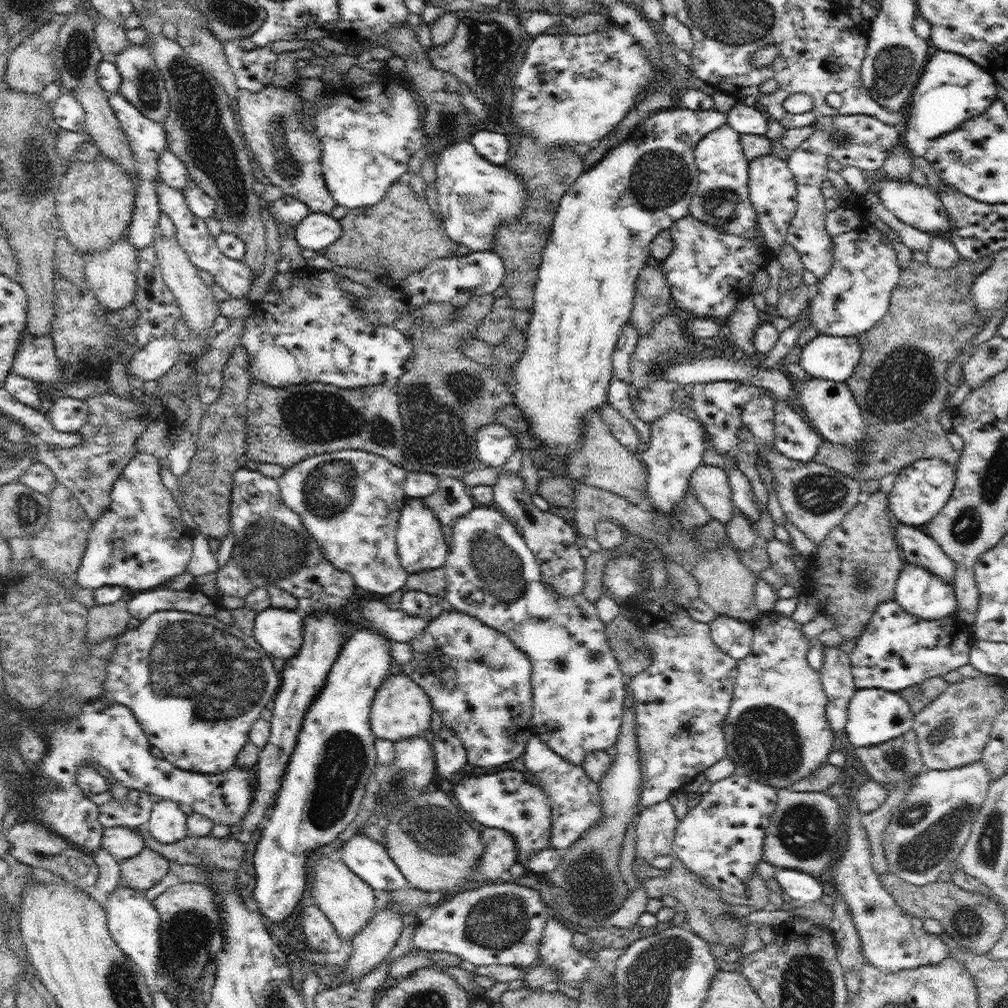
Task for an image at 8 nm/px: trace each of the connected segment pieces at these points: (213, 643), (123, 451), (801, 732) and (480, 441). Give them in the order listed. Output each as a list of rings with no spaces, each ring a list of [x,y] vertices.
[[[178,610],[159,611],[142,621],[134,630],[126,628],[124,635],[117,636],[116,652],[111,656],[107,666],[107,677],[104,681],[104,692],[99,696],[98,701],[114,701],[127,706],[142,725],[148,742],[162,751],[164,759],[170,764],[177,766],[180,770],[187,770],[202,774],[218,774],[230,770],[238,758],[238,753],[249,741],[249,732],[253,722],[260,718],[262,708],[271,707],[276,693],[281,685],[281,674],[272,666],[267,652],[256,642],[253,634],[244,632],[240,627],[222,623],[216,617],[204,616],[202,614],[190,613]]]
[[[112,389],[84,402],[88,407],[88,420],[78,430],[81,443],[68,448],[57,446],[50,450],[44,441],[36,439],[34,461],[42,462],[54,474],[57,482],[68,488],[78,499],[89,519],[96,522],[110,506],[111,490],[115,482],[132,458],[139,453],[136,443],[146,430],[147,422],[145,410],[138,406],[137,398],[120,398]]]
[[[774,610],[767,611],[760,614],[760,616],[753,622],[753,639],[751,651],[746,658],[737,661],[738,674],[736,675],[735,685],[733,688],[733,697],[731,700],[731,707],[727,717],[723,720],[723,733],[725,734],[727,757],[734,761],[736,768],[744,769],[744,774],[751,778],[752,782],[761,782],[766,786],[776,788],[785,788],[786,790],[793,790],[793,784],[796,784],[803,778],[808,778],[820,765],[827,762],[828,755],[832,751],[832,744],[834,742],[834,732],[832,732],[832,725],[829,723],[827,711],[827,694],[822,688],[822,681],[819,671],[814,670],[807,661],[807,654],[810,650],[812,642],[806,638],[802,633],[802,626],[800,622],[792,620],[792,617],[783,617],[777,615]]]
[[[498,422],[481,426],[476,433],[478,461],[484,467],[500,469],[515,453],[517,438]]]

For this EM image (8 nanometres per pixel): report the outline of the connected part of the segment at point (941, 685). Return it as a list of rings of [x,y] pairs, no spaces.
[[[935,676],[920,684],[900,690],[899,693],[908,702],[913,714],[916,715],[941,696],[948,687],[949,683],[942,676]]]

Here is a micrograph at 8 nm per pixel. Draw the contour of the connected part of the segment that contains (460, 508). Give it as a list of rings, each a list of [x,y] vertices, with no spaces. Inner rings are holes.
[[[442,478],[437,489],[423,498],[424,504],[436,514],[436,518],[444,526],[453,527],[456,517],[464,516],[477,503],[464,491],[462,479]]]

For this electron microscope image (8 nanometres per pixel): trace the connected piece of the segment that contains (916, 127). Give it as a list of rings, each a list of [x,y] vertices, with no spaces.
[[[933,50],[910,96],[902,140],[911,154],[925,156],[933,140],[982,114],[997,99],[994,75],[961,54]]]

